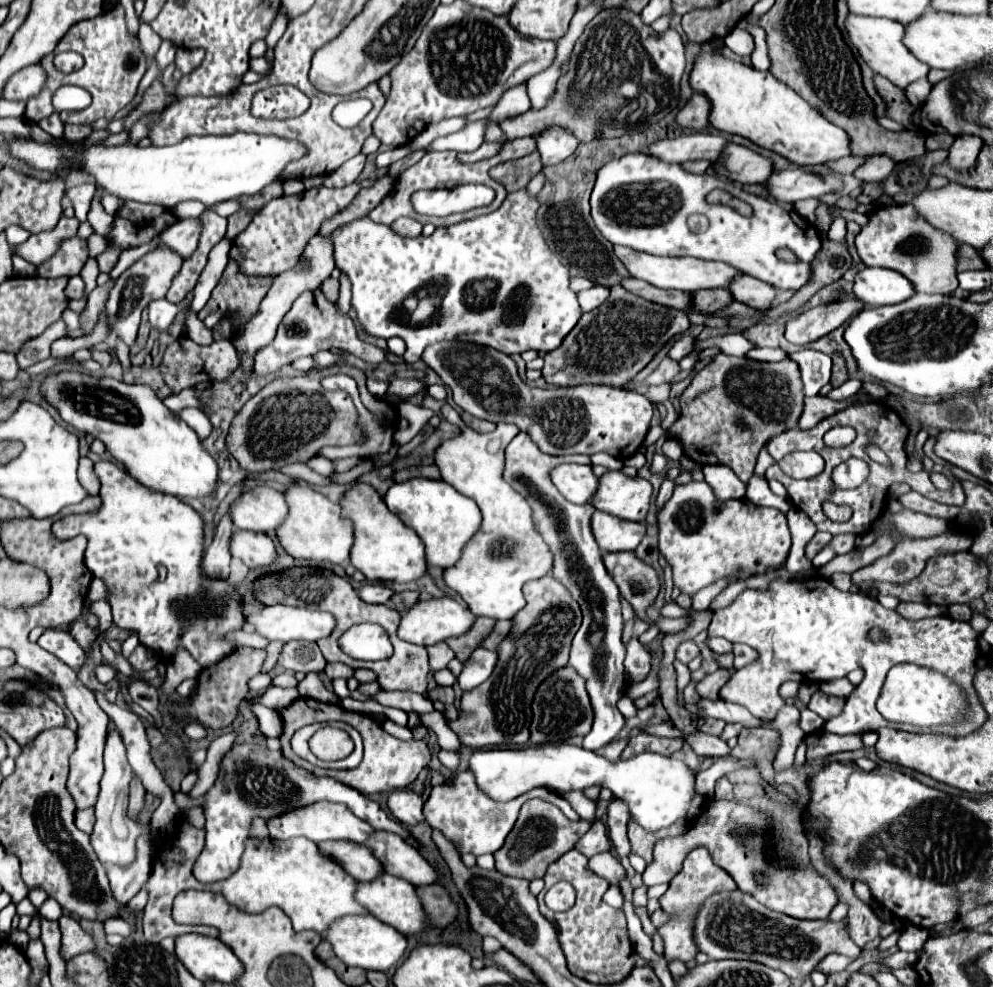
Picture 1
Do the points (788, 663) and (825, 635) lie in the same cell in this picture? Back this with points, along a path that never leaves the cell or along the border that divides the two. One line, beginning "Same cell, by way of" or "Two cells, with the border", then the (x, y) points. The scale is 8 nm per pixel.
Same cell, by way of (801, 660)

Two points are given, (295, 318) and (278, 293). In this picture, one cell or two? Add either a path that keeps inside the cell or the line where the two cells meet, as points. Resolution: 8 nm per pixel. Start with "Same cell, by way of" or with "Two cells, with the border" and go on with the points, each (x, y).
Two cells, with the border (252, 371), (256, 351), (268, 346), (275, 339), (281, 320), (289, 312), (295, 300), (303, 292), (314, 290), (321, 285)

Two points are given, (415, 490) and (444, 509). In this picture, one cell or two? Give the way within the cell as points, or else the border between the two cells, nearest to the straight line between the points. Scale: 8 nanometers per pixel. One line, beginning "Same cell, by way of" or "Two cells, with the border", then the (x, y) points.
Same cell, by way of (417, 488)

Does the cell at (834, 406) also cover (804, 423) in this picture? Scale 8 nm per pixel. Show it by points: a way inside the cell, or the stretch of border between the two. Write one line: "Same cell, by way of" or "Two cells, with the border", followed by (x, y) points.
Same cell, by way of (812, 408)

